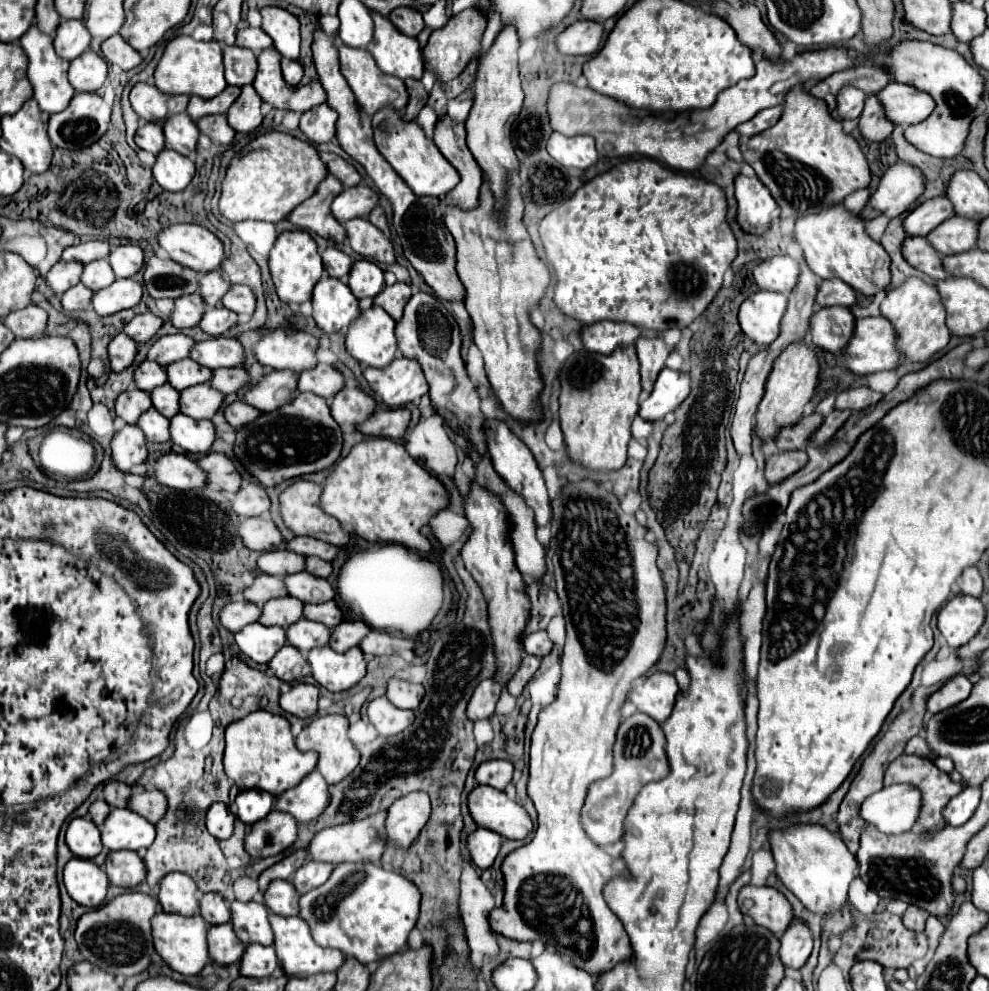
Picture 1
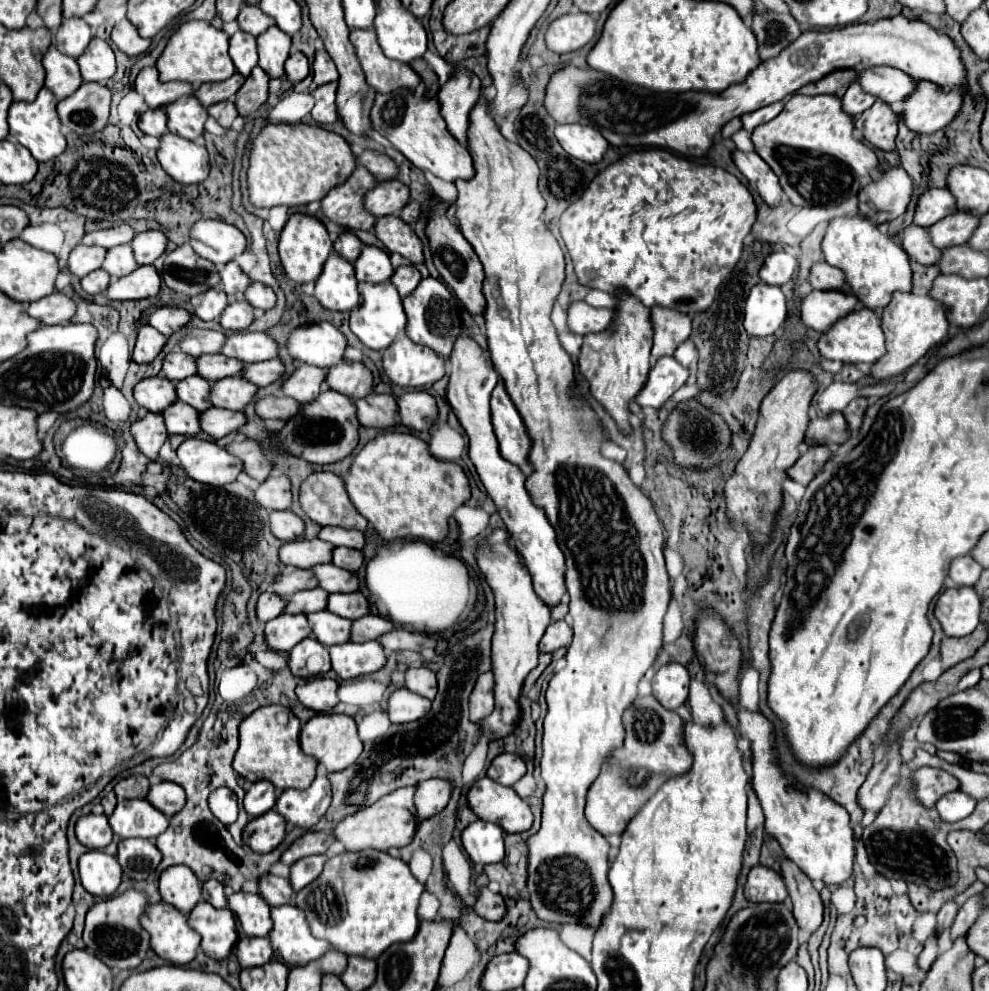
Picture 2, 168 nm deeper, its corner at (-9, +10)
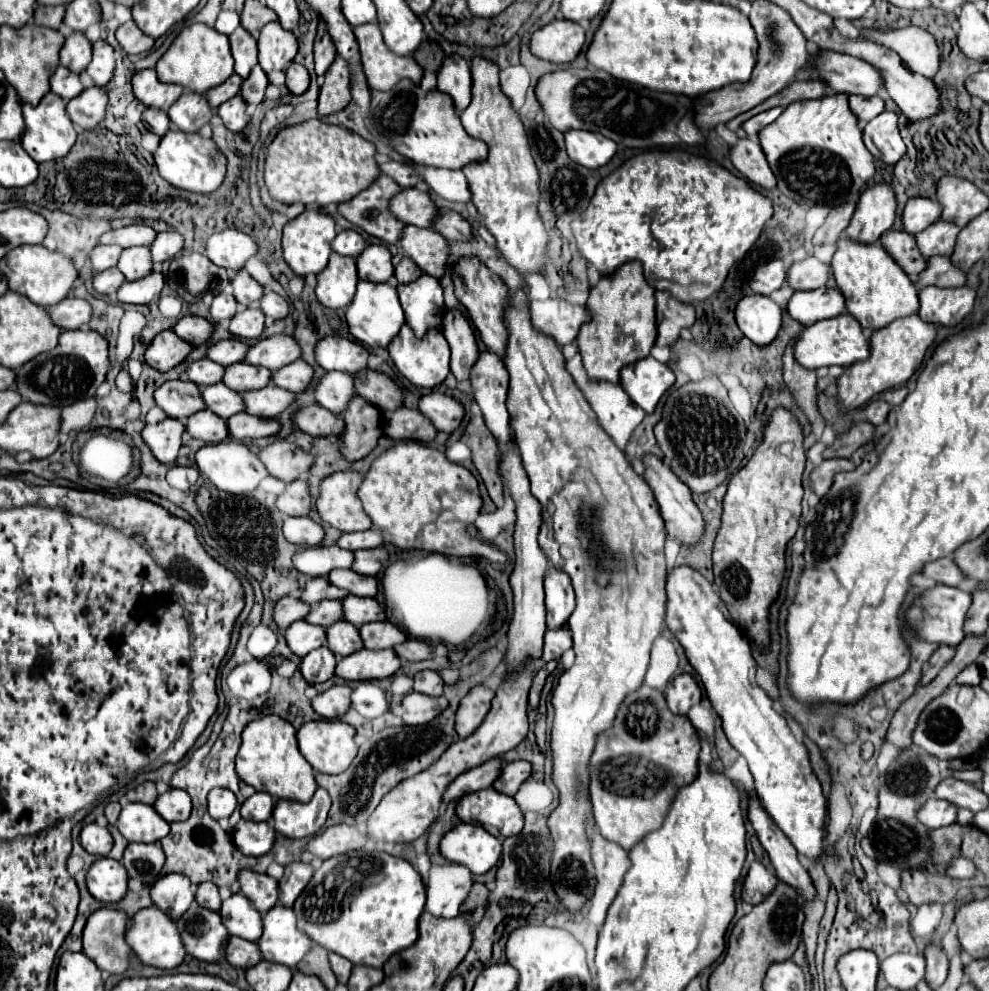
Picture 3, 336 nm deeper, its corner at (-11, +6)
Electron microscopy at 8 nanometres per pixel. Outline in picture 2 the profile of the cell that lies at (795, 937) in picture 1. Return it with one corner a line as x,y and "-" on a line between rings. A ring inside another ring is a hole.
780,855
778,861
780,861
780,871
794,905
794,919
798,927
810,937
822,925
824,907
822,907
820,895
812,887
810,879
794,863
790,863
784,855

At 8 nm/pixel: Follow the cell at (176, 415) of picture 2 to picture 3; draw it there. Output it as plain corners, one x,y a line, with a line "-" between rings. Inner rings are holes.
198,411
186,421
186,431
206,443
222,443
228,439
228,427
226,419
218,417
212,411

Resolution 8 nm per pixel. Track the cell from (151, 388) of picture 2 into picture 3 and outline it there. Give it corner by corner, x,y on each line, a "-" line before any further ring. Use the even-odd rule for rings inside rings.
166,381
154,393
156,405
162,407
168,417
188,419
192,413
206,409
200,397
200,387
192,381

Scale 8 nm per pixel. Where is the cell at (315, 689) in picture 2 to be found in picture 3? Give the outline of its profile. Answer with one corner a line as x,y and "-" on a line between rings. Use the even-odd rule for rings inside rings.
334,685
328,691
320,693
316,699
312,699
312,707
324,719
338,719
350,709
350,695
352,689
348,685

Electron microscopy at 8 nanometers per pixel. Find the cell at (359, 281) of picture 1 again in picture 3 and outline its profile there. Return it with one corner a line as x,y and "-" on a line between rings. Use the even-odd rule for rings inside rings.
368,245
358,257
358,275
364,281
386,283
394,275
392,255
386,245

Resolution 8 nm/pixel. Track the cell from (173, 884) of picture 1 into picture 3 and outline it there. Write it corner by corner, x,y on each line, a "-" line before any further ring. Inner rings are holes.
170,873
160,877
152,885
150,897
158,909
164,909
164,913
168,913
176,921
194,901
194,889
188,877

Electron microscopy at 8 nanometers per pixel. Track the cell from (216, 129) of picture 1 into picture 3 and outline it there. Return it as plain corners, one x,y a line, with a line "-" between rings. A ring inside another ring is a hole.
236,95
236,97
228,99
226,103
222,103
218,107
218,115
222,117
224,125
230,131
242,131
250,121
250,115
246,113
246,107
248,107
246,101
240,95

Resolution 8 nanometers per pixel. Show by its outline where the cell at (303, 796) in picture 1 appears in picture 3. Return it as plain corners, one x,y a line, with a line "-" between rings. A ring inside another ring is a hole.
318,789
308,803
280,799
274,805
272,819
278,835
288,839
312,837
320,831
330,809
330,797
324,789

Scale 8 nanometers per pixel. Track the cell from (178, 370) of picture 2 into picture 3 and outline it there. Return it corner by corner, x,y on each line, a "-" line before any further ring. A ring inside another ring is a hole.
200,359
200,361
194,361
188,371
186,371
188,379
198,383
200,387
204,385
214,385
214,383
220,383
222,381
222,375
224,375
224,367
210,361
210,359

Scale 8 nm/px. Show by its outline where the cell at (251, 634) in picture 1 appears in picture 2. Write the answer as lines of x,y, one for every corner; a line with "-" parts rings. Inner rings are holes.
278,615
276,619
268,621
264,627
266,645
274,651
290,651
298,641
310,635
310,623
306,615

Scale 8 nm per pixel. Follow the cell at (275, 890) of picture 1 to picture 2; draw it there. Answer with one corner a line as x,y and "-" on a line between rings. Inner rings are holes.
264,875
260,877
260,895
274,907
274,905
286,905
290,903
294,889
288,879
276,877
276,875

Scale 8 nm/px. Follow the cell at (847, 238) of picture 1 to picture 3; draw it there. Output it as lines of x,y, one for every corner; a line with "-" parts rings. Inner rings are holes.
840,237
832,257
832,273
838,289
846,297
848,313
854,315
864,329
880,329
890,325
892,319
918,313
918,291
914,283
880,245
862,245

